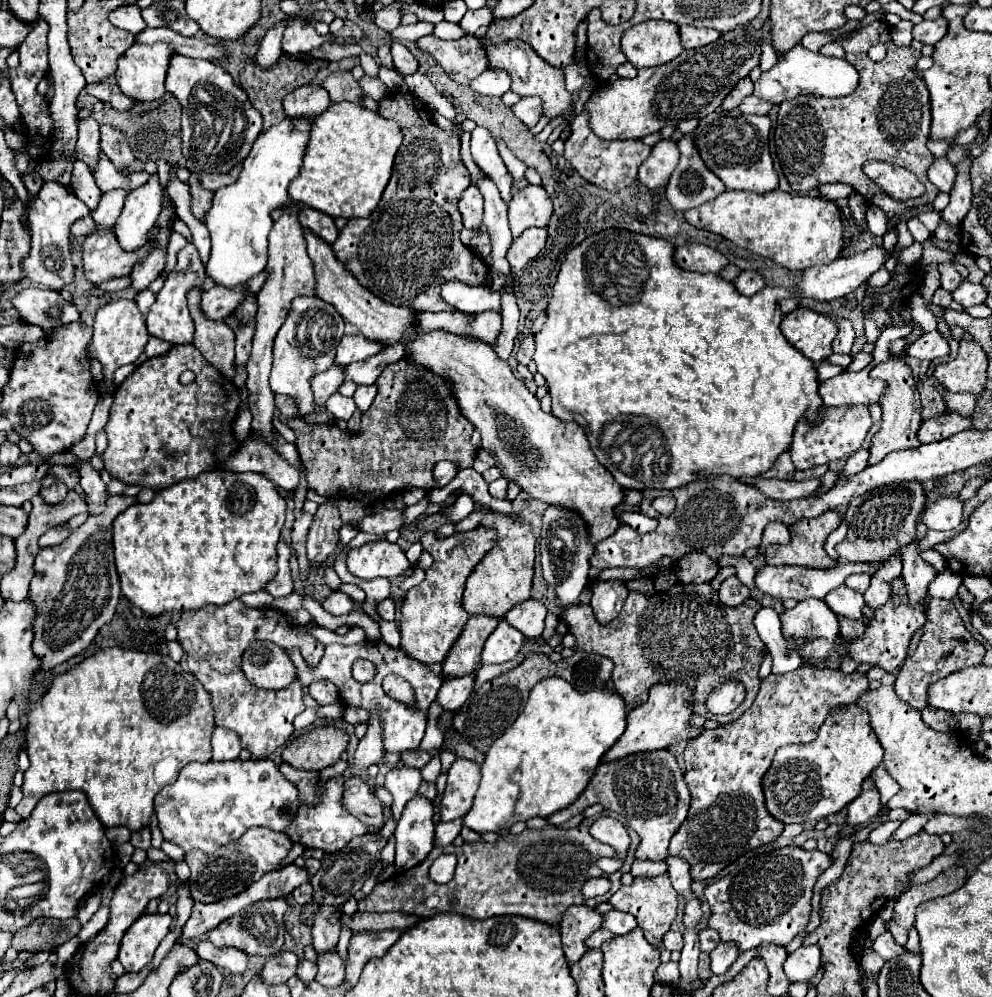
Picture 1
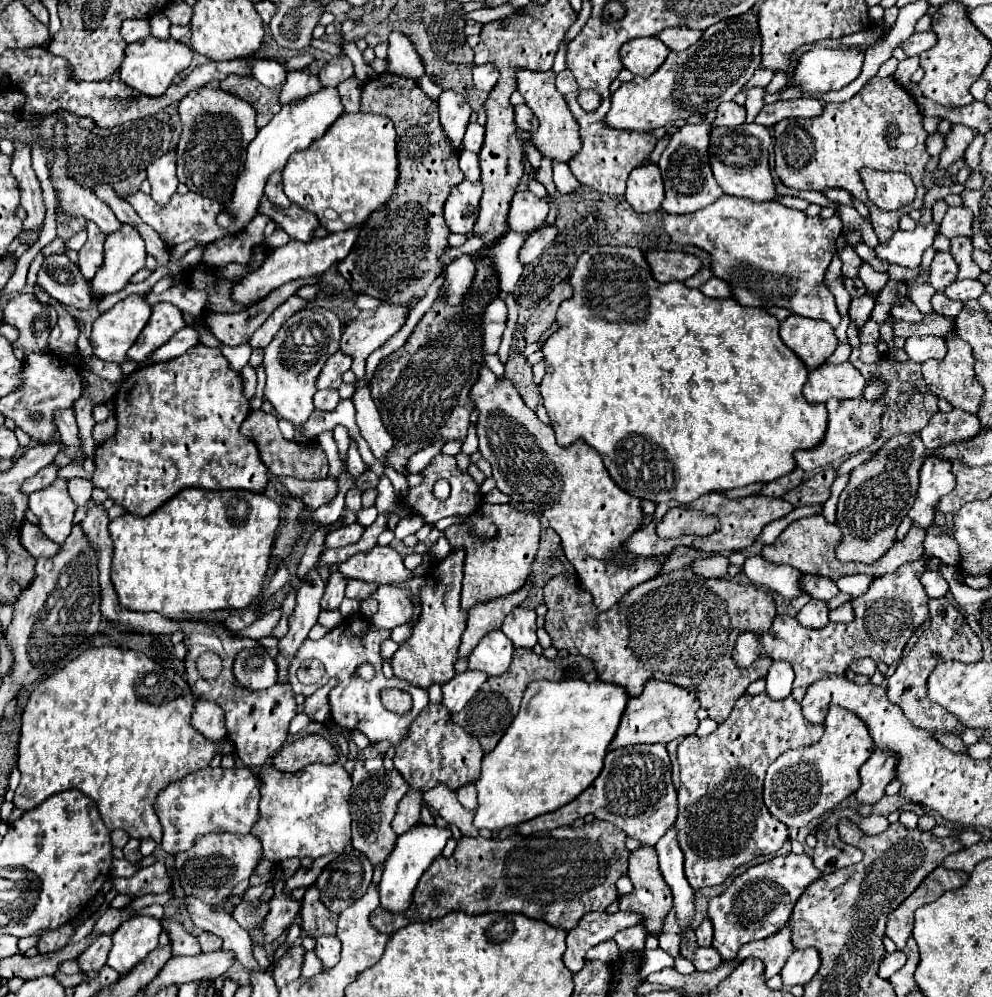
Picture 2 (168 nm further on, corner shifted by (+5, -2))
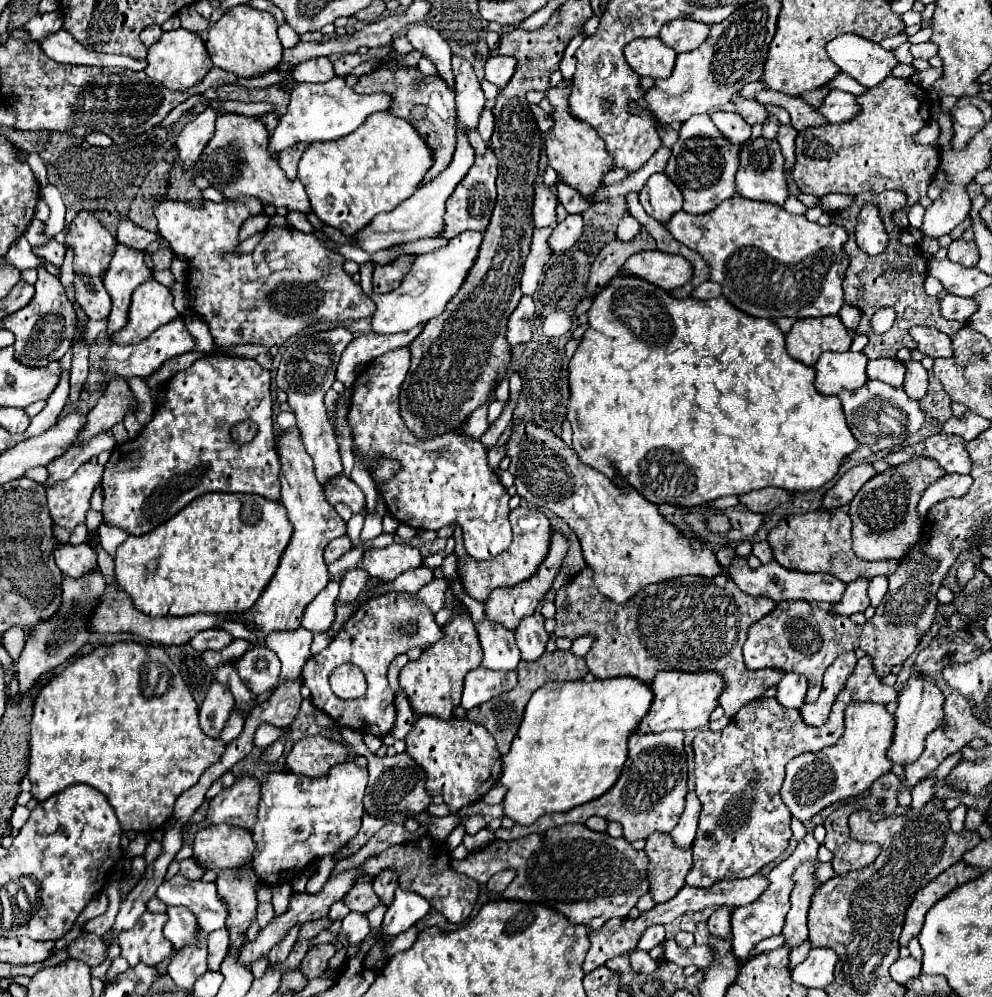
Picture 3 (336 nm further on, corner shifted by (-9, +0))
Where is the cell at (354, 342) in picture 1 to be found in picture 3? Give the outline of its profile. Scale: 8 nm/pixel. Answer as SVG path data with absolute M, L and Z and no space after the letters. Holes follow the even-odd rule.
M464 232L456 238L452 238L446 248L418 256L416 262L412 264L410 272L404 276L400 288L396 288L388 294L374 294L372 292L372 262L368 261L360 265L360 286L363 292L376 304L376 312L372 316L372 332L374 334L398 334L398 332L412 330L414 326L422 326L430 318L440 316L444 312L448 300L462 286L464 276L468 274L468 268L472 266L472 260L476 258L480 240L482 240L480 232Z

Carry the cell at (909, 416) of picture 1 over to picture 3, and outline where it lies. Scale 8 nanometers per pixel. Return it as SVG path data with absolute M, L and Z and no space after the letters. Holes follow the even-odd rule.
M916 456L900 466L872 476L872 480L868 480L864 488L860 488L850 504L850 516L854 524L854 554L862 560L900 560L902 556L906 556L912 544L920 540L922 532L922 520L916 512L918 500L922 498L924 490L944 474L946 472L936 464L936 460L930 460L928 456Z

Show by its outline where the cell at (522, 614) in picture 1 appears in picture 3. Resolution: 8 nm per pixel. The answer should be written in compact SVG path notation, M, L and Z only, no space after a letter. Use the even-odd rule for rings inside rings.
M534 612L532 616L526 616L518 628L516 628L516 644L520 648L522 660L536 660L544 654L548 632L544 630L544 616L540 612Z

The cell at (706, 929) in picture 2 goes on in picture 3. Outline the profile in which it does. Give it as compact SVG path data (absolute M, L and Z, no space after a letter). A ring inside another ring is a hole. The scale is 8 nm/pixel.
M718 908L710 918L708 918L708 930L712 936L726 940L730 936L730 912L728 908Z

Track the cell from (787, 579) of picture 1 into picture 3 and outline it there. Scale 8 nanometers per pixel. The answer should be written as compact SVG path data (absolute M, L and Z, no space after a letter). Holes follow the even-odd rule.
M754 542L754 546L752 546L752 554L758 556L762 564L768 564L768 562L774 560L774 556L772 556L772 548L770 548L768 542Z

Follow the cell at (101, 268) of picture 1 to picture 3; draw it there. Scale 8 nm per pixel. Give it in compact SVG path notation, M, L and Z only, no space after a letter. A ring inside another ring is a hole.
M84 210L72 220L70 234L66 236L66 246L74 248L74 270L92 276L102 276L102 272L106 272L116 244L116 238Z

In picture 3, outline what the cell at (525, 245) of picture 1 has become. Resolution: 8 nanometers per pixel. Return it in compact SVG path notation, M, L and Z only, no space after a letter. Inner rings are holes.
M570 214L570 216L566 216L566 220L562 220L554 228L554 232L548 238L548 246L552 252L566 250L580 238L580 234L582 234L582 216Z

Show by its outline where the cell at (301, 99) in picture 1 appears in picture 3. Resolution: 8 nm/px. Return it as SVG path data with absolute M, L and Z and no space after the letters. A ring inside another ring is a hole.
M328 58L308 60L304 64L296 64L294 74L292 74L292 78L300 80L300 82L328 82L334 76L336 74L334 74L332 62Z

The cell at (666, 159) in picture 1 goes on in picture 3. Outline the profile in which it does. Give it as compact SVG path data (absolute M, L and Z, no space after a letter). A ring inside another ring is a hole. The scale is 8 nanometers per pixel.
M664 172L652 174L640 190L638 198L646 214L662 224L666 224L674 212L682 210L682 194Z

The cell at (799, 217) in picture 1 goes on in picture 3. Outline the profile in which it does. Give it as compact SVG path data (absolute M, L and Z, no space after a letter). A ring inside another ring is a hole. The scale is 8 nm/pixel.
M740 194L724 200L718 208L708 214L688 214L684 210L676 212L666 224L670 234L684 246L702 254L702 258L712 268L712 282L722 286L722 294L742 312L756 318L810 318L810 316L838 316L844 306L844 272L848 268L848 256L844 254L844 244L848 240L846 228L838 224L820 226L818 222L808 222L804 216L786 212L782 206L772 202L754 202L742 198Z

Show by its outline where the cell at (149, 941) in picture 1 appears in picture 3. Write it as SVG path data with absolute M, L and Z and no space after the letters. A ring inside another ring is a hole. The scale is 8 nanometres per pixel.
M144 912L134 928L120 932L118 944L122 948L122 956L128 960L130 966L136 966L138 962L156 966L174 952L172 944L162 934L166 922L166 914Z

